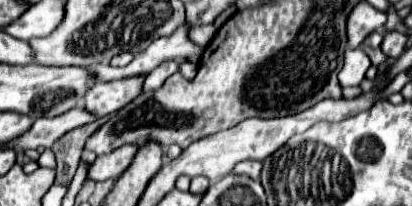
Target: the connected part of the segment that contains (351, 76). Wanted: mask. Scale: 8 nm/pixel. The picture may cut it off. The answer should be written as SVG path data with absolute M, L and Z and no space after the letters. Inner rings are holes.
M348 48L346 58L344 58L344 68L338 74L340 86L360 86L370 64L372 62L362 48L354 48L354 50Z

